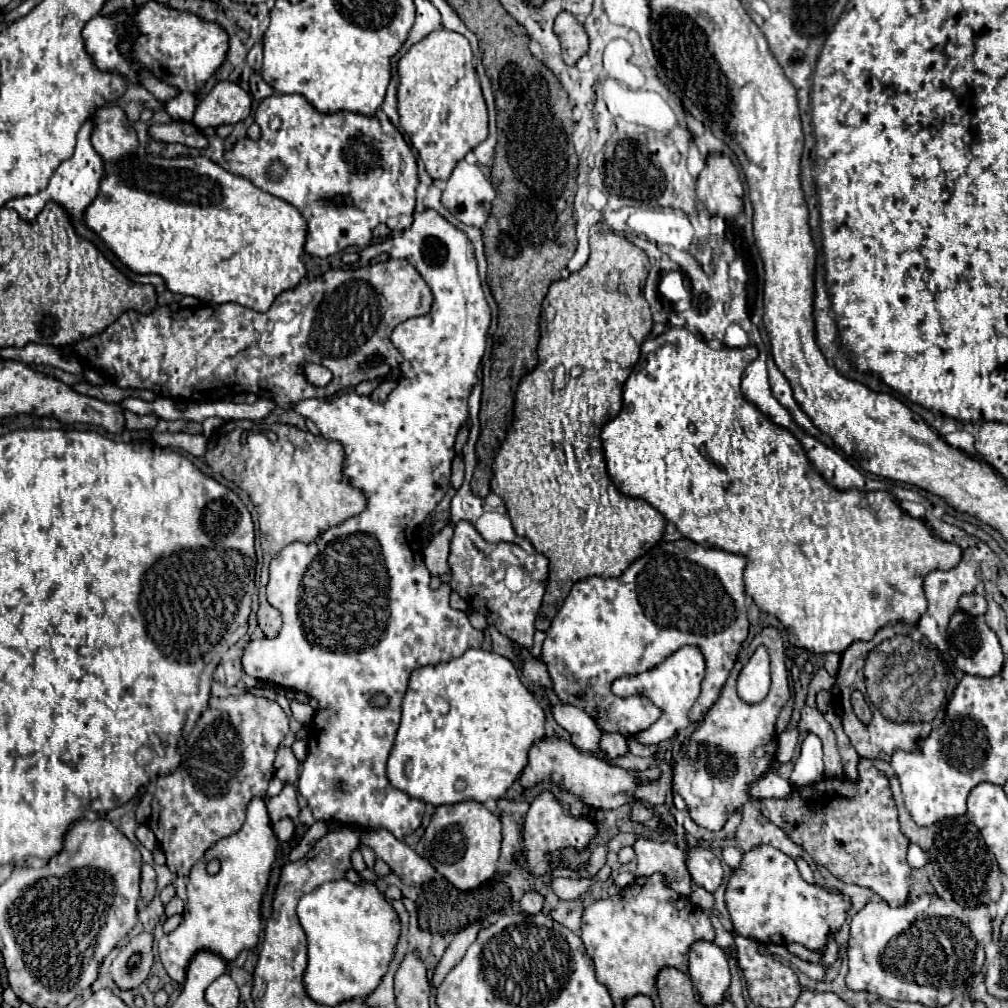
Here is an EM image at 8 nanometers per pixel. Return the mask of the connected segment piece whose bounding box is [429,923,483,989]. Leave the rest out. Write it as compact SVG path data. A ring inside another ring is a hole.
M473 923L473 925L467 925L463 931L459 931L459 933L453 937L453 941L451 941L451 943L449 943L449 947L445 949L443 959L439 961L439 965L437 965L435 973L433 973L433 979L429 981L431 989L439 987L439 985L441 985L441 981L447 977L447 973L449 973L449 971L451 971L451 969L453 969L453 967L461 961L461 957L465 955L467 947L475 941L475 935L479 933L481 925L483 925L483 923Z

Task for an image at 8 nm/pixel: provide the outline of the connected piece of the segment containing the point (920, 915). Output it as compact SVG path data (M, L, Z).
M921 895L915 901L909 901L905 905L899 907L891 907L887 901L869 901L861 911L855 913L855 917L851 919L851 933L849 933L849 941L847 941L847 959L849 959L849 973L847 973L847 987L851 991L865 991L865 993L875 993L881 999L897 999L897 1001L911 1001L911 1003L921 1003L925 1007L945 1007L949 1005L959 993L965 993L967 987L973 983L975 973L983 967L985 963L985 945L991 941L993 935L993 919L989 913L987 905L979 905L979 907L963 907L957 901L943 901L937 895Z

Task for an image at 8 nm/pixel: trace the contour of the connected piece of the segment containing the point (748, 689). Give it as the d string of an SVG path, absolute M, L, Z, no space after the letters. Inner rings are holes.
M757 647L749 663L739 673L737 693L747 703L759 703L767 697L769 687L771 687L769 653L765 647Z

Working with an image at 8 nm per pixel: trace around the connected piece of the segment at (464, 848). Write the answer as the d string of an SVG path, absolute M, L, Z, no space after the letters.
M477 801L439 805L425 829L425 859L461 891L477 889L495 875L499 849L501 819Z

